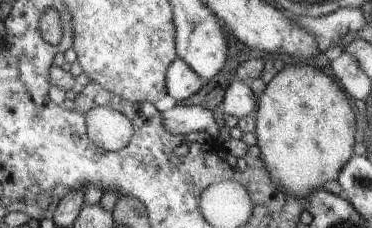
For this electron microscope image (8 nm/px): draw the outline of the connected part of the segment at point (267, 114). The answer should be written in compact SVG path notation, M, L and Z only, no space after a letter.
M303 62L296 64L285 64L284 68L278 72L273 79L265 85L265 89L259 97L257 97L257 106L255 116L255 134L257 135L257 145L260 148L262 159L265 161L265 166L273 179L273 182L287 194L291 196L302 196L310 195L314 190L323 187L324 183L328 181L335 180L340 173L342 167L350 158L353 156L354 143L356 139L354 138L354 133L356 133L356 110L353 104L353 100L349 95L342 89L342 86L337 82L337 80L330 74L326 69L325 64L317 64L310 62Z

